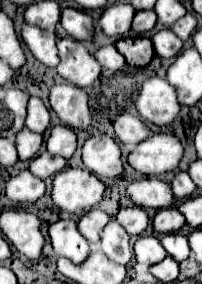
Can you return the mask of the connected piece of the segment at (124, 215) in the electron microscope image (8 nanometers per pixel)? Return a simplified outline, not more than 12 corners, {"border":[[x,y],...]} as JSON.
{"border":[[125,207],[117,223],[129,235],[141,235],[149,215],[141,207]]}

